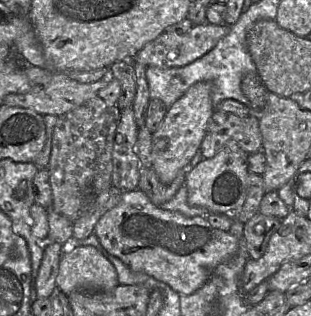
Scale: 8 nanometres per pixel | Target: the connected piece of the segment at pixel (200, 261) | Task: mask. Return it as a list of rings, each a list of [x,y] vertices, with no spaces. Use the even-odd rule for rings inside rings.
[[[139,189],[122,191],[120,202],[100,217],[93,234],[109,254],[120,259],[132,271],[166,283],[173,291],[182,295],[198,291],[211,277],[213,270],[219,264],[229,261],[239,250],[239,239],[234,233],[213,228],[200,216],[187,217],[175,211],[163,210],[155,206]]]

